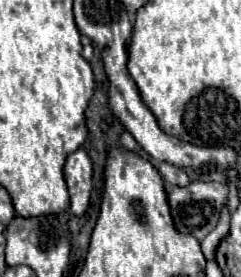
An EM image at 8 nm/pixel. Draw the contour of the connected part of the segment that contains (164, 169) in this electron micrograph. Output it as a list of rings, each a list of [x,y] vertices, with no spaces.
[[[158,163],[156,165],[158,173],[162,175],[162,179],[168,183],[168,185],[180,185],[180,187],[186,187],[190,183],[190,177],[184,169],[176,167],[176,165],[170,165],[170,163]]]

